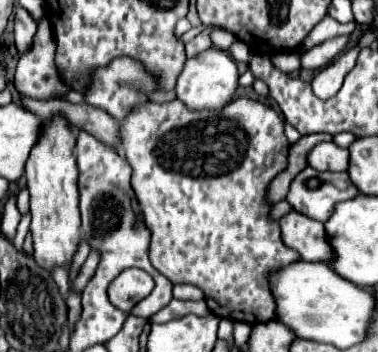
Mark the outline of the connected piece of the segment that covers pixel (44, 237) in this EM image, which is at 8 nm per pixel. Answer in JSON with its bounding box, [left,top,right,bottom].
[26,118,80,272]

